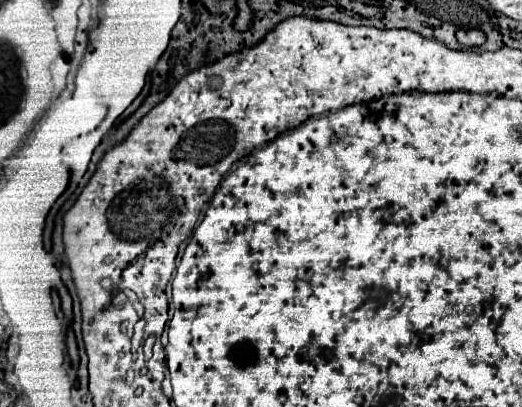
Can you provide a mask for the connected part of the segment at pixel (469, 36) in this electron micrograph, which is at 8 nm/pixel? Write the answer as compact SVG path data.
M458 30L456 32L456 38L458 38L458 44L462 46L462 48L476 48L476 46L482 46L484 42L486 42L486 36L484 36L484 32L480 32L480 30Z

